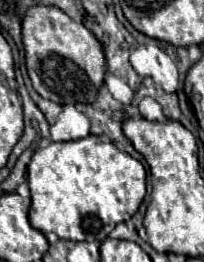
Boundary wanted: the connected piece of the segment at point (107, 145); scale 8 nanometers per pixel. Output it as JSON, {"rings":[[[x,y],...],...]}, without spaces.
{"rings":[[[97,135],[77,141],[49,143],[49,147],[37,149],[27,167],[27,181],[31,189],[31,225],[41,233],[55,233],[59,239],[69,241],[101,243],[109,237],[117,223],[129,221],[133,217],[145,197],[145,167],[131,155],[119,151],[111,141],[105,141]]]}

